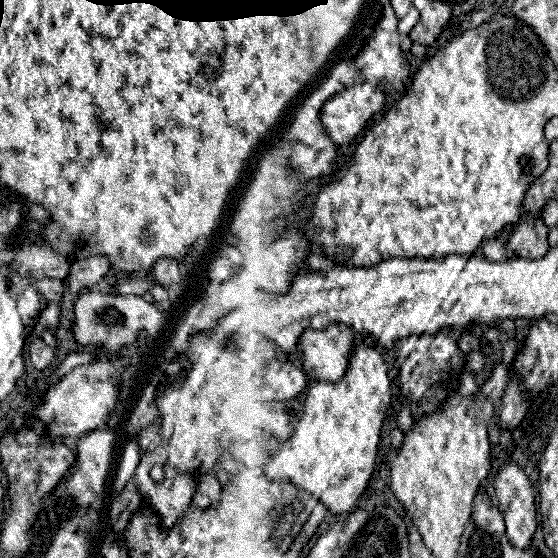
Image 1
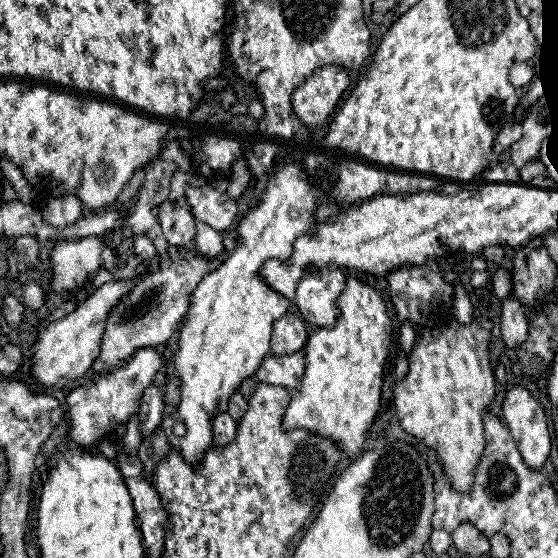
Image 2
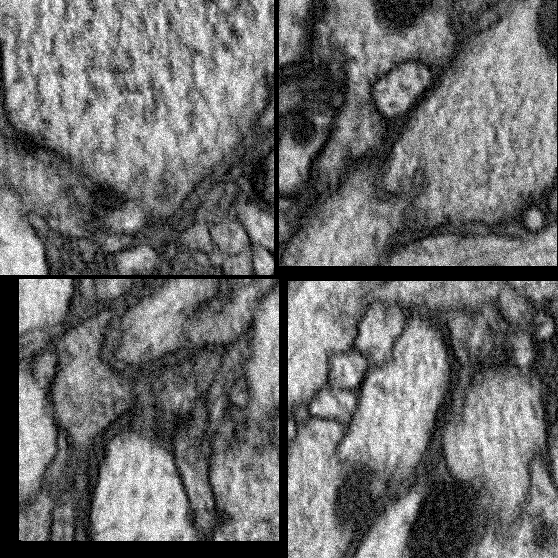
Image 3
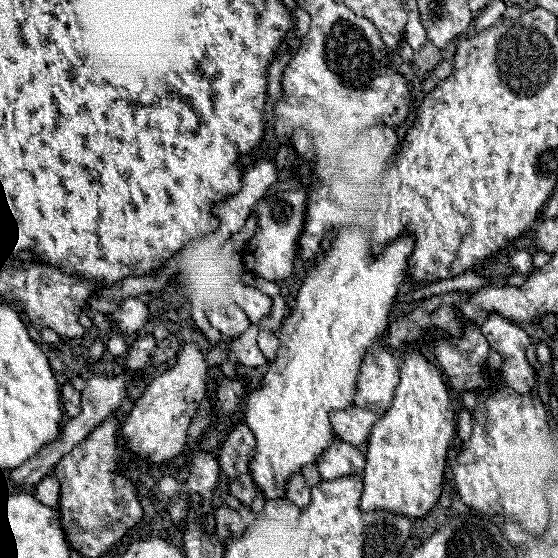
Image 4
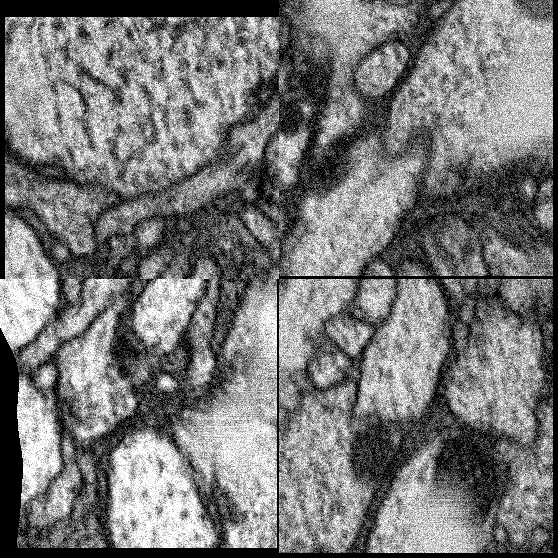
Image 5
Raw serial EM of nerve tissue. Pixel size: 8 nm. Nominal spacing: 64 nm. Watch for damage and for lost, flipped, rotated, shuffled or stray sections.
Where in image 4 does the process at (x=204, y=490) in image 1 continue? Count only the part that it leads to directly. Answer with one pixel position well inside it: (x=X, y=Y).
(x=285, y=512)

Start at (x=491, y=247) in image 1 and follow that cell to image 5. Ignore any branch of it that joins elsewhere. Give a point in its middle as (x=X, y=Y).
(x=527, y=191)

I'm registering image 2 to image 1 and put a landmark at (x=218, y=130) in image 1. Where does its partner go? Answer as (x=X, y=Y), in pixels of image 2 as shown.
(x=151, y=94)

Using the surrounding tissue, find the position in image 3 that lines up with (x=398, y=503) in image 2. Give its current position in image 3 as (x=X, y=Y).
(x=440, y=548)

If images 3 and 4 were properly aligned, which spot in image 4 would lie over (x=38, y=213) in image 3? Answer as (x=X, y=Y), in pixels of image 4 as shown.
(x=37, y=329)

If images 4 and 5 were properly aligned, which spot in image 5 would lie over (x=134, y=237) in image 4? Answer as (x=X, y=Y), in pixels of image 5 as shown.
(x=153, y=158)

